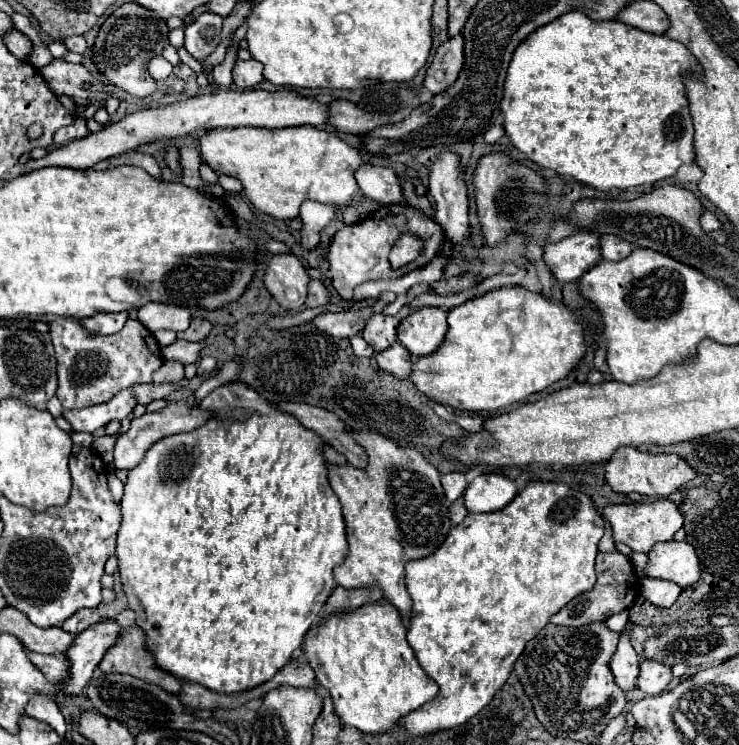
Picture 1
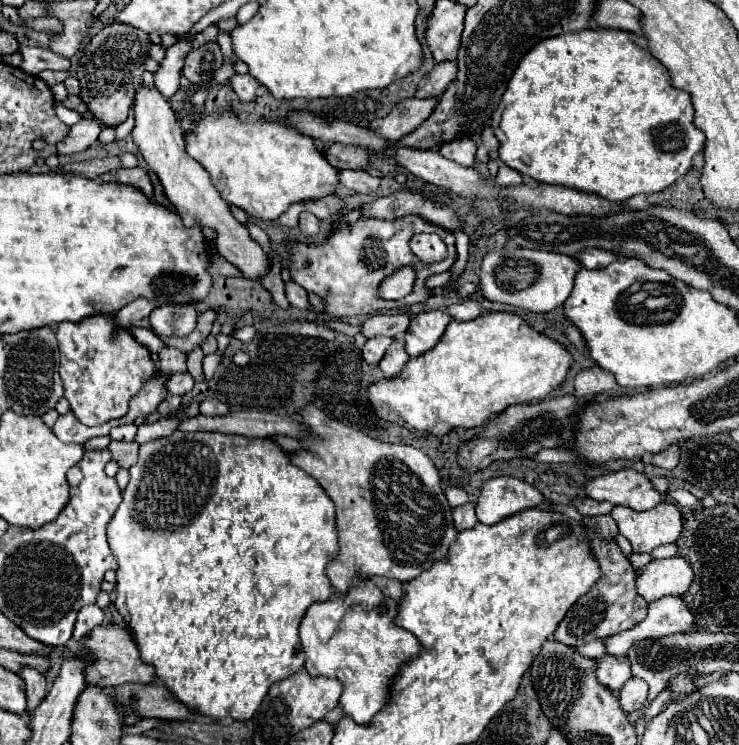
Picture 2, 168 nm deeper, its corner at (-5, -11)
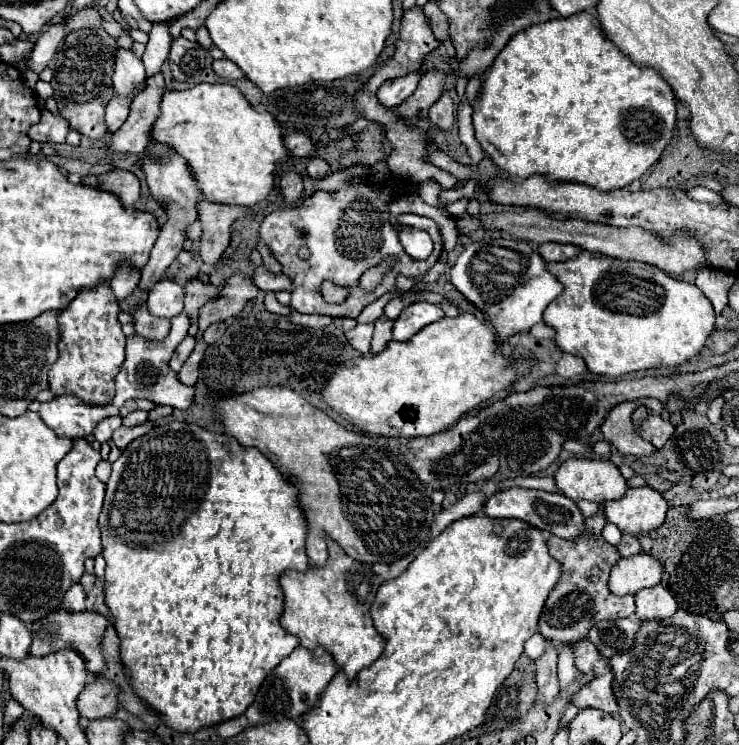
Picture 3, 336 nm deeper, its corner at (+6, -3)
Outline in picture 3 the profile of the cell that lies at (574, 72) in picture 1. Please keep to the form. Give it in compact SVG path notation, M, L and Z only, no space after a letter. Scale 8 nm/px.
M578 12L568 18L548 20L548 22L530 26L528 30L512 36L512 40L500 50L500 54L488 68L488 72L482 74L482 90L476 96L476 102L472 108L474 108L472 120L474 120L476 140L480 142L482 150L492 158L492 162L498 168L506 170L512 178L524 180L534 174L540 174L540 176L546 176L546 180L550 184L578 182L578 184L588 184L602 192L624 188L630 182L644 176L652 168L652 164L662 156L668 140L672 138L672 128L676 124L676 100L674 100L672 88L662 80L662 76L658 72L654 72L652 68L634 64L624 52L620 52L618 46L608 38L606 30L602 28L602 24L596 20L596 16L592 12Z

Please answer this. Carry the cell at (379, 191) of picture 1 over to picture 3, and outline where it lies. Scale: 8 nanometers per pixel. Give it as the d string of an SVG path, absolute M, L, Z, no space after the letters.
M312 154L312 156L308 158L308 162L306 162L306 174L308 174L308 176L312 176L312 178L322 178L322 176L326 176L326 174L330 174L330 172L332 172L332 168L330 168L320 156Z

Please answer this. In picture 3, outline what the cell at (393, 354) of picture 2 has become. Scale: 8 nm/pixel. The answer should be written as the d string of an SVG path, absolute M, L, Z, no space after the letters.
M380 316L374 322L374 338L372 338L372 354L378 354L392 340L392 320L388 316Z

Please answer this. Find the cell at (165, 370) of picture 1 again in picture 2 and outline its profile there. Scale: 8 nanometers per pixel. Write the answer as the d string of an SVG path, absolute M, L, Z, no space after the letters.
M165 348L159 352L159 356L161 356L159 372L163 372L163 376L171 378L179 372L187 372L187 358L177 348Z

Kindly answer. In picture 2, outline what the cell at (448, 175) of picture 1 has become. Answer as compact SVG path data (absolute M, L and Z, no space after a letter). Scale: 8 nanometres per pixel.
M461 138L461 140L455 140L451 144L441 146L439 152L441 152L441 156L469 168L475 162L475 150L477 150L477 144L471 138Z

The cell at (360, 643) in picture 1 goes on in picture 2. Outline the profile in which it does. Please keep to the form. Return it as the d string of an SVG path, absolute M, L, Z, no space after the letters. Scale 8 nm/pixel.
M369 580L355 582L345 596L347 598L331 598L327 602L313 604L303 618L303 624L301 624L303 630L299 632L299 638L301 638L303 650L307 654L305 668L307 668L309 676L313 676L313 678L317 678L317 676L331 678L333 676L333 678L337 678L343 684L343 692L339 698L343 712L347 716L351 716L357 724L367 726L381 712L381 708L387 706L387 702L391 698L391 684L397 678L397 672L401 670L401 666L405 662L419 656L421 644L411 632L395 626L397 602L387 598Z

